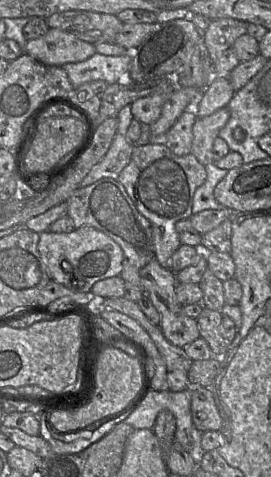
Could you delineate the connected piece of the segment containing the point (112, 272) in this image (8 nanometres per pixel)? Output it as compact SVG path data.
M83 226L69 233L54 233L50 230L39 233L38 251L53 280L74 292L86 293L103 279L120 276L123 269L121 247L105 233Z

